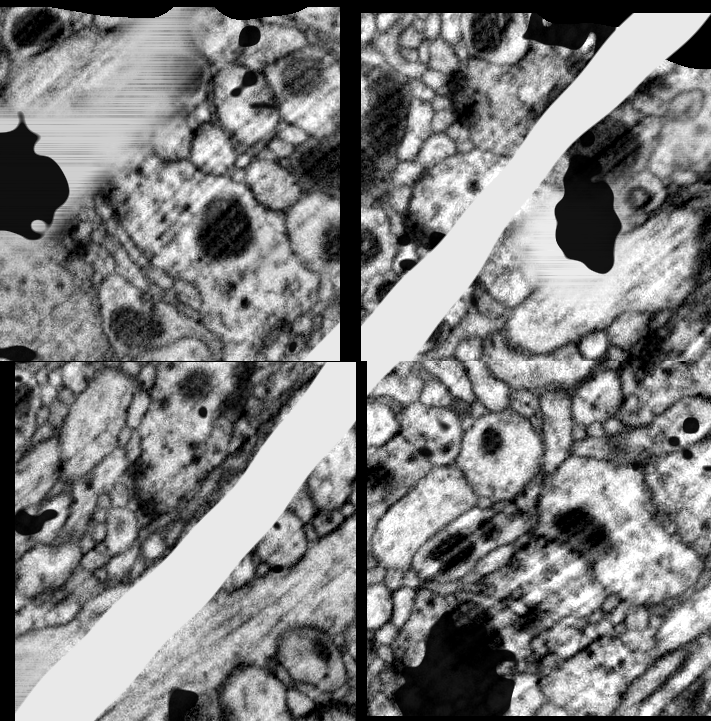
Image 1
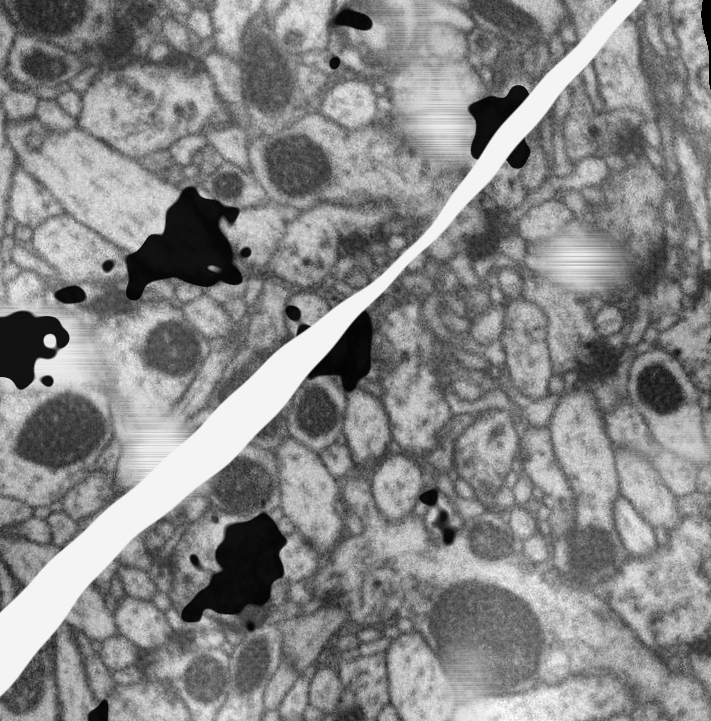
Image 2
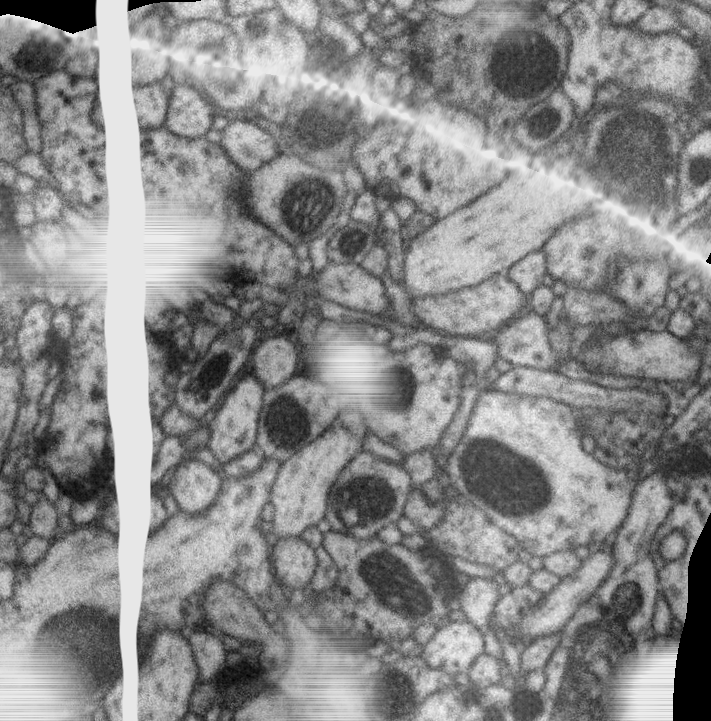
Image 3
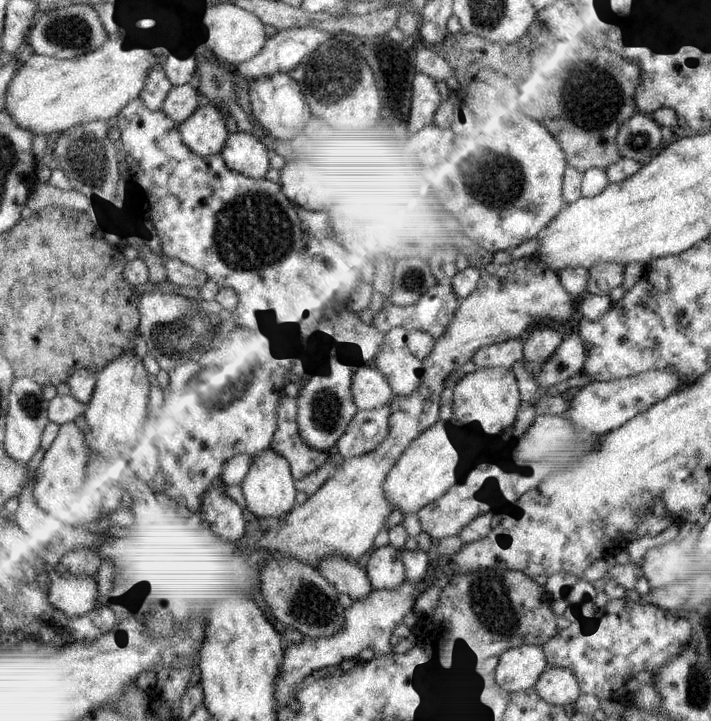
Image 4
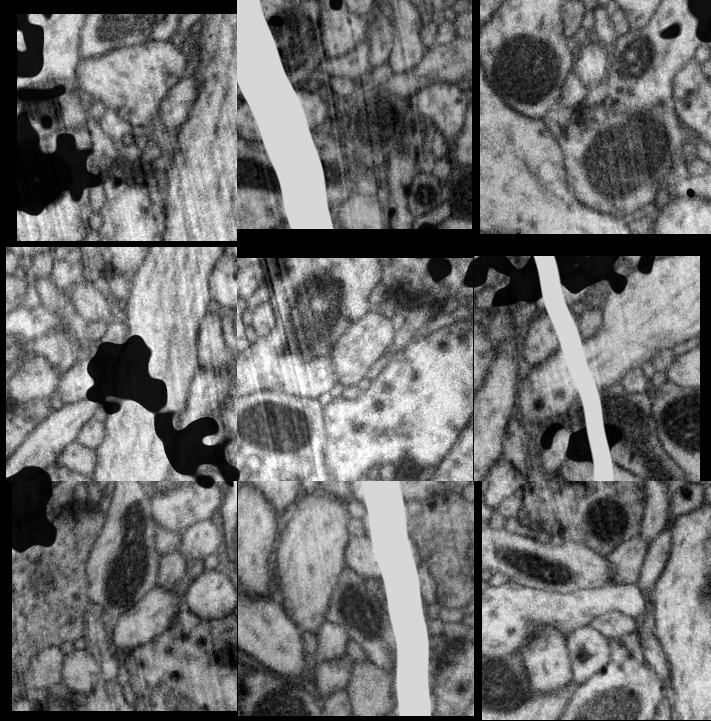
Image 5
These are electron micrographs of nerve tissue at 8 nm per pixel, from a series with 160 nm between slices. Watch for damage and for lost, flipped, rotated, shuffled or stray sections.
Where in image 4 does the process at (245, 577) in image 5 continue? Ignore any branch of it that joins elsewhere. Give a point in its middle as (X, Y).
(270, 490)

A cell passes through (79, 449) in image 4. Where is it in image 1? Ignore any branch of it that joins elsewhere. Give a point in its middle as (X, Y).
(27, 484)

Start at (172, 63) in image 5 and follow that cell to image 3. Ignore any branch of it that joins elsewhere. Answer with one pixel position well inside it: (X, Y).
(491, 306)

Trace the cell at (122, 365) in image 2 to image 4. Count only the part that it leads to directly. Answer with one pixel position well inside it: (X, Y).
(488, 401)

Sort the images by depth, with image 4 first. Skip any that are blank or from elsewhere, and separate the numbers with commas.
4, 1, 3, 2, 5

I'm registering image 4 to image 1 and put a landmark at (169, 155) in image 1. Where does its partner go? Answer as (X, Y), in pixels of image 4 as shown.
(198, 154)

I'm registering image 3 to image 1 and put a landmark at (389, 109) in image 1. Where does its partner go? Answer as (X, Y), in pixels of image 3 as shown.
(331, 58)

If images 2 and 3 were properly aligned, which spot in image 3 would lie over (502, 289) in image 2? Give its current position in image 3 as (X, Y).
(69, 300)

